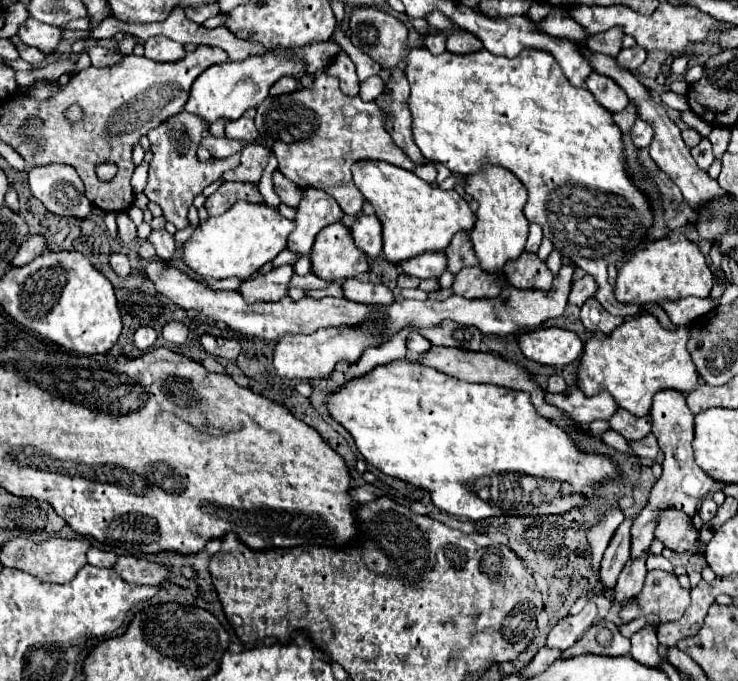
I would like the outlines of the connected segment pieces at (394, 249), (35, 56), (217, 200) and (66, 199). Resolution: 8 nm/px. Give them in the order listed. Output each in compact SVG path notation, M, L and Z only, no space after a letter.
M361 160L353 168L353 182L373 204L383 224L383 252L391 264L401 264L425 252L443 252L457 232L469 232L477 216L457 190L439 190L417 174L379 160Z
M13 36L13 38L11 38L11 42L15 44L15 48L17 48L17 52L19 52L19 58L23 58L25 62L29 62L31 66L39 66L39 64L41 64L41 60L45 60L45 54L41 56L41 52L39 52L39 50L25 46L17 36Z
M223 182L217 192L213 192L207 202L205 210L209 216L221 216L225 210L229 210L235 202L249 200L249 202L263 202L263 196L255 188L255 184L241 184L241 182Z
M69 164L35 166L29 172L29 188L53 214L75 218L91 214L91 202L83 194L83 182Z

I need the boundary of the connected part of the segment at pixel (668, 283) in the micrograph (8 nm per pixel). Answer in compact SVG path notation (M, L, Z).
M671 232L665 238L639 250L617 274L615 298L621 304L659 304L661 300L681 298L707 298L713 288L713 274L701 254L699 246L693 244L685 234Z

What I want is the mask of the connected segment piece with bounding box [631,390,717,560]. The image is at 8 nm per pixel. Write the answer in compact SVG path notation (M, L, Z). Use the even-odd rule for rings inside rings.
M661 390L653 398L653 406L651 406L649 416L651 416L651 432L657 436L657 442L665 454L665 460L663 460L663 474L655 482L655 486L651 488L647 506L633 520L633 526L631 526L631 558L633 560L649 550L651 542L655 540L655 528L659 522L659 514L663 510L677 508L677 510L687 512L691 518L695 514L701 498L705 498L709 494L709 490L717 484L715 478L711 478L705 470L701 470L695 464L695 454L693 454L693 430L695 430L695 426L693 426L693 414L685 404L685 396L675 392L675 390L673 392Z

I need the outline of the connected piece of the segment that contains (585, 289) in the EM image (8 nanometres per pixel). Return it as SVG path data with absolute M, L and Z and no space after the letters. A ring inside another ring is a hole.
M585 274L583 278L575 280L571 284L571 292L569 292L569 304L575 304L575 306L583 306L583 302L587 300L587 296L595 296L595 280Z

